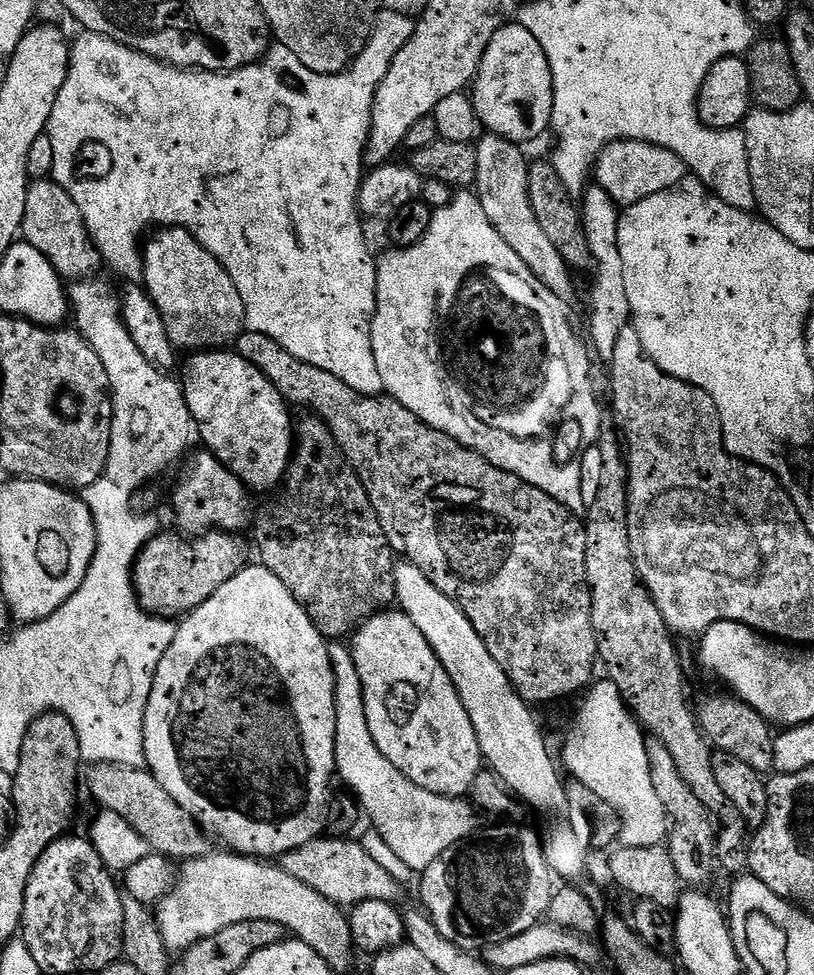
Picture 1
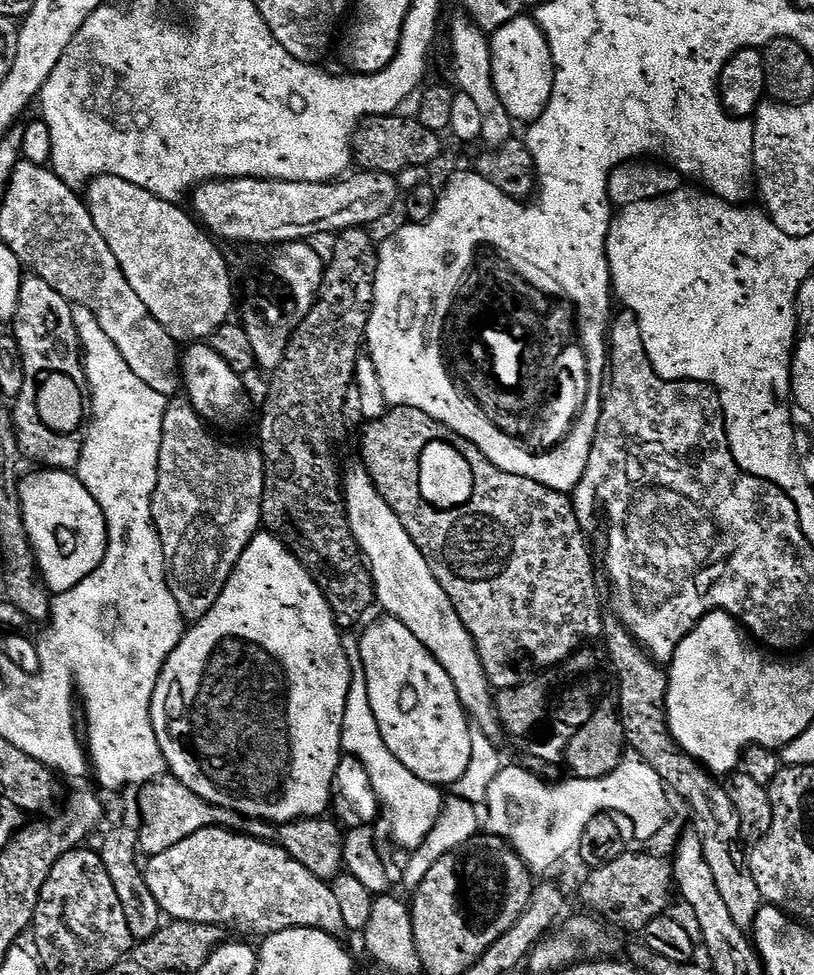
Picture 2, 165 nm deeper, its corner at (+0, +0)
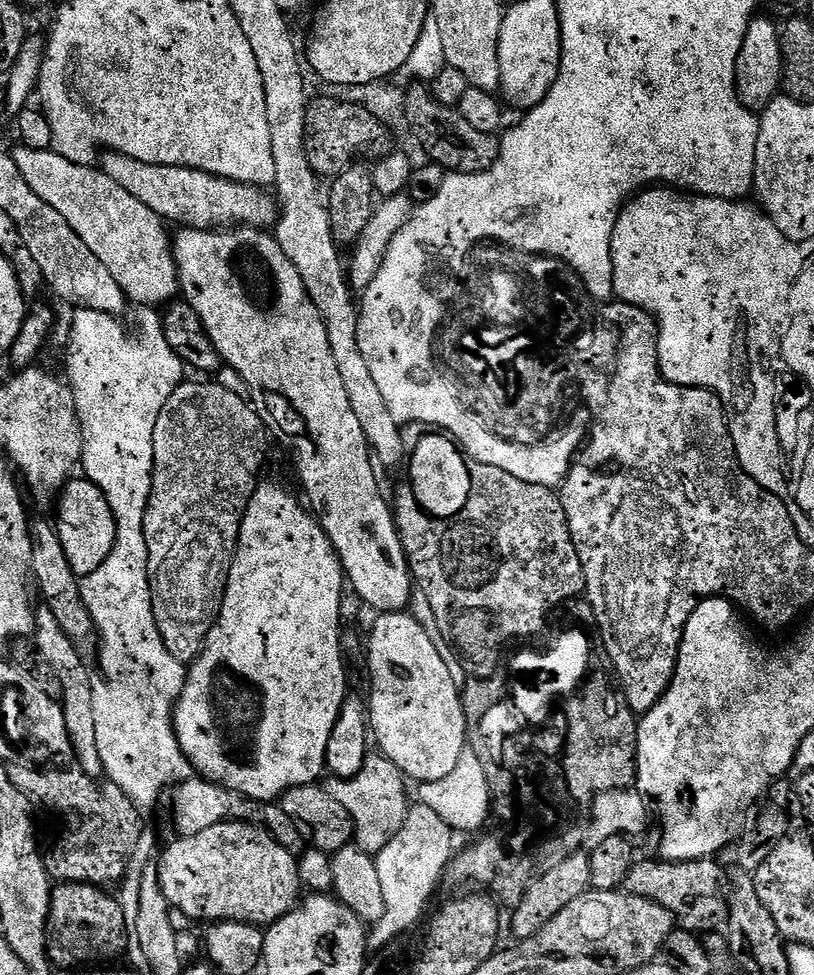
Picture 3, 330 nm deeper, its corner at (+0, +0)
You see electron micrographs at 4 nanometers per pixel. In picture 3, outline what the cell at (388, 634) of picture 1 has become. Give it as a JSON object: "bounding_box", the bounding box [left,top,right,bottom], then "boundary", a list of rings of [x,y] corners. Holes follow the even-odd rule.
{"bounding_box":[367,611,470,784],"boundary":[[[411,611],[381,614],[367,636],[372,678],[367,718],[375,743],[380,743],[379,751],[409,781],[424,784],[445,778],[456,767],[470,736],[461,689],[456,688],[441,655]]]}

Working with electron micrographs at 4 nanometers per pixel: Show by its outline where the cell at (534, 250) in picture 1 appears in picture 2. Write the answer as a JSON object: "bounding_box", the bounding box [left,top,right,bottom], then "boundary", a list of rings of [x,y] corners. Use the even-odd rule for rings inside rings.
{"bounding_box":[452,14,514,146],"boundary":[[[459,14],[452,20],[452,76],[456,79],[455,87],[469,96],[482,113],[482,134],[480,140],[488,146],[499,146],[513,139],[514,121],[502,106],[498,90],[494,90],[492,77],[492,45],[489,37],[467,15]]]}

